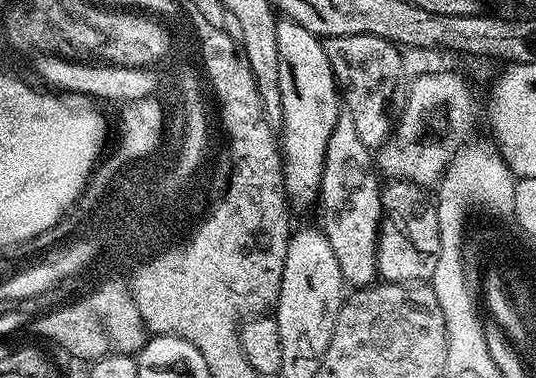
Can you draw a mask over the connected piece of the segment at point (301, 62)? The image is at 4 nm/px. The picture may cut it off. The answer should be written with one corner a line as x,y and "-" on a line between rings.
285,18
279,19
276,26
276,46
280,53
280,102
282,103
282,127
280,129
280,151
282,154
282,183
286,186
287,197
298,204
310,204
319,199
322,187
322,171
324,170
324,158
328,150
328,134
332,134
332,126
336,126
340,115
340,93
338,82
334,79
334,71
328,62
328,54
324,54
324,43
319,37
313,36
304,26

